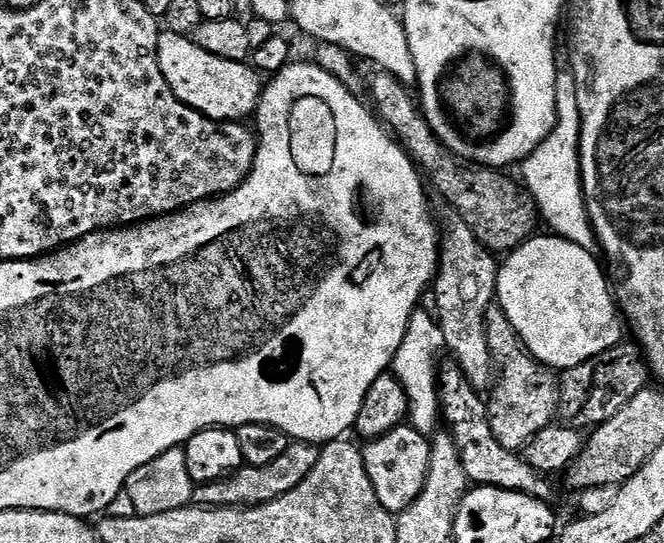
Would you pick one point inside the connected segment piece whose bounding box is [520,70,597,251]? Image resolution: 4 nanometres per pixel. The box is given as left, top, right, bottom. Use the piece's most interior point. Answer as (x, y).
(551, 173)

